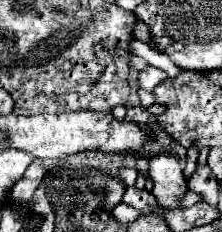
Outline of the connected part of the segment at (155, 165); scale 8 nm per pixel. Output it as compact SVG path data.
M156 154L150 160L150 178L154 180L152 194L158 204L166 210L174 210L180 206L180 200L188 192L186 178L178 160L170 154Z

